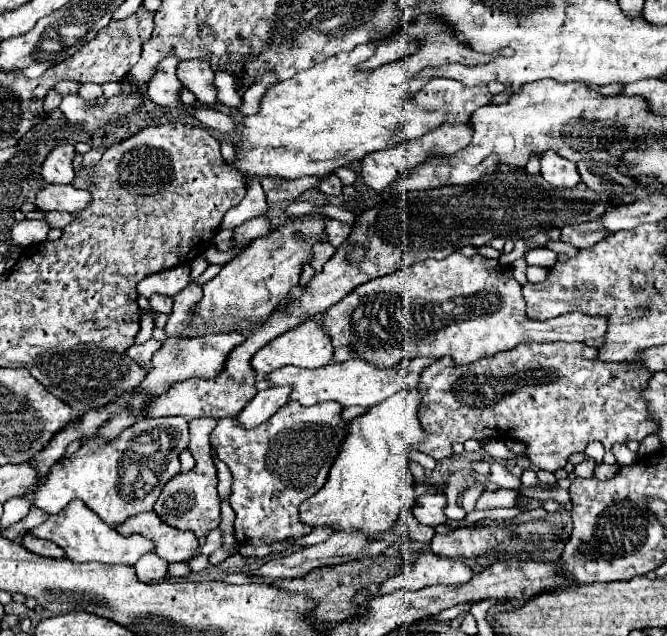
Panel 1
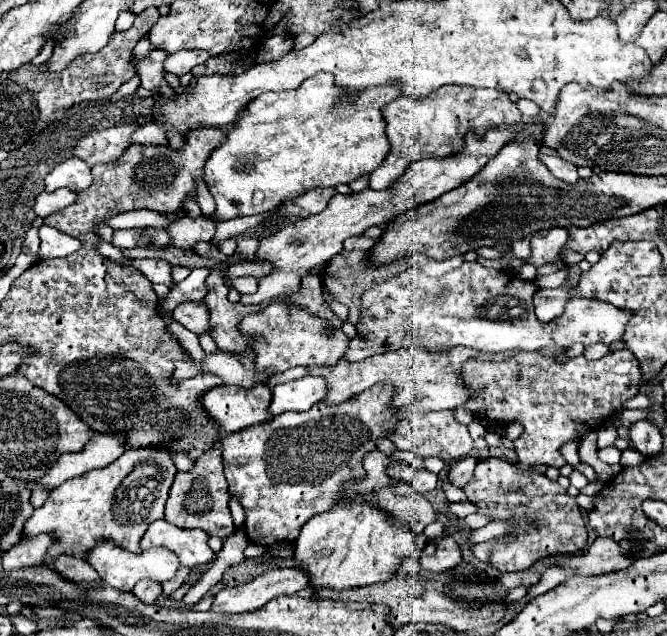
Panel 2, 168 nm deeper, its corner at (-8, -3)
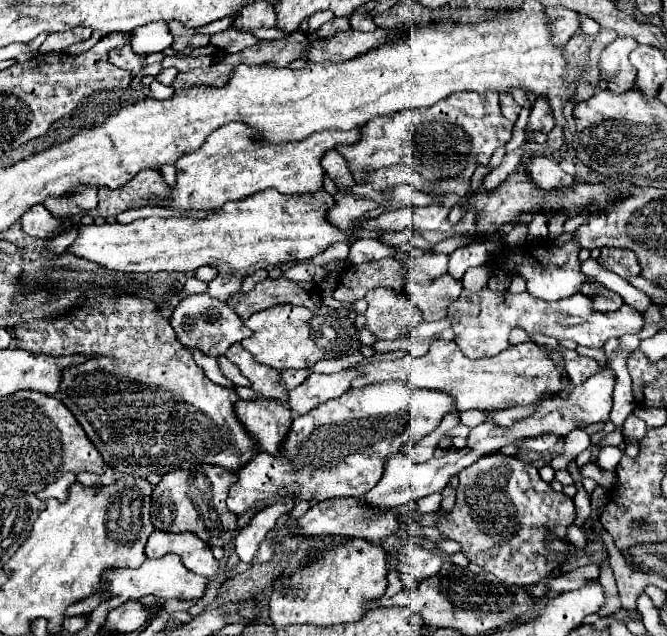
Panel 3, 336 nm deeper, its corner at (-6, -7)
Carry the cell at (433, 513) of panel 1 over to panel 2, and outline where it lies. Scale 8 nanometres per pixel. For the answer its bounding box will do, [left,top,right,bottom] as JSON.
[369,482,437,534]

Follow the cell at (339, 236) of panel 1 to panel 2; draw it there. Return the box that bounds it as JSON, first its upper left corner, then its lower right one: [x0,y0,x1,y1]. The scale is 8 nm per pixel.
[345,236,375,250]

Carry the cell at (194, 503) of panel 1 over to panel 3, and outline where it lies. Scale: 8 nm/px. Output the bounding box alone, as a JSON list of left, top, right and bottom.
[151,466,237,546]

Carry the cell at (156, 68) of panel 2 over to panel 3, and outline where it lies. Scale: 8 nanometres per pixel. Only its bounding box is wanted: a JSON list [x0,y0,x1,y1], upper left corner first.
[109,44,145,74]

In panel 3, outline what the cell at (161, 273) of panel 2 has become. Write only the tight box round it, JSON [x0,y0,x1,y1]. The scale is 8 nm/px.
[191,350,235,388]

